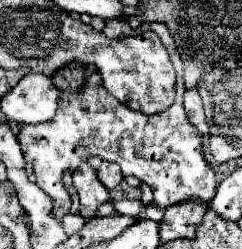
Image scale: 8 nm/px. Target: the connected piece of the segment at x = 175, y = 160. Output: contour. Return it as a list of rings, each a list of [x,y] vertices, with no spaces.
[[[109,20],[103,34],[107,38],[119,38],[136,36],[143,32],[155,32],[165,50],[171,56],[171,62],[176,71],[176,99],[175,104],[159,114],[147,116],[143,112],[133,112],[131,108],[119,104],[103,86],[101,86],[101,74],[95,72],[93,66],[87,66],[87,82],[79,94],[63,94],[59,102],[59,110],[53,120],[35,124],[35,126],[23,126],[19,134],[19,144],[23,150],[23,156],[27,162],[33,164],[37,186],[47,192],[53,198],[53,214],[57,220],[61,220],[69,208],[71,198],[65,190],[61,178],[67,168],[81,166],[89,156],[99,156],[101,160],[117,162],[123,170],[123,176],[137,176],[139,180],[147,182],[151,186],[153,204],[157,208],[169,208],[173,204],[181,204],[187,200],[201,200],[211,202],[217,190],[217,178],[213,168],[205,162],[201,152],[201,134],[195,126],[189,124],[185,110],[183,110],[183,66],[179,56],[175,54],[173,38],[165,24],[141,24],[133,29],[123,20]]]

